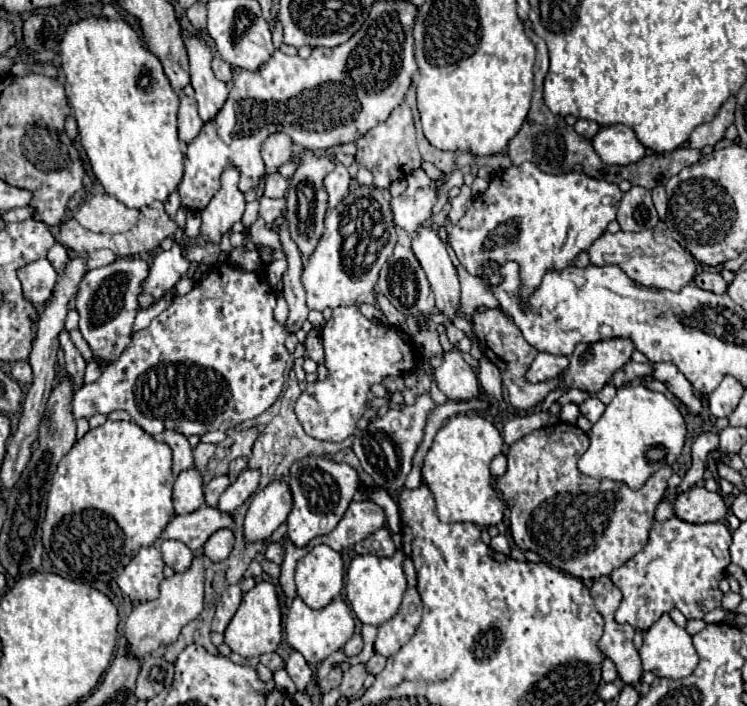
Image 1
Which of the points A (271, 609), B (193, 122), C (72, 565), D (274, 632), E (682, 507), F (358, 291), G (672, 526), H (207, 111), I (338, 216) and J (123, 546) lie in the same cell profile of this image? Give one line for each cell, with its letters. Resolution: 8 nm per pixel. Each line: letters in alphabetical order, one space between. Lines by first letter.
A D
B
C J
E
F I
G
H

